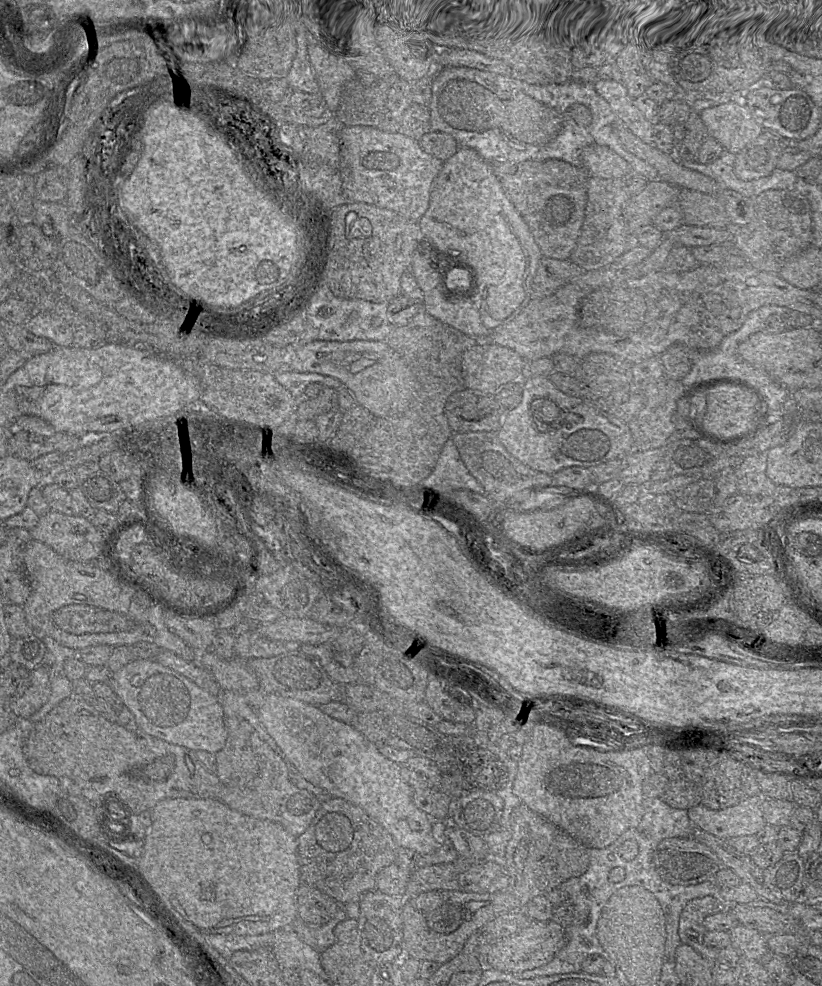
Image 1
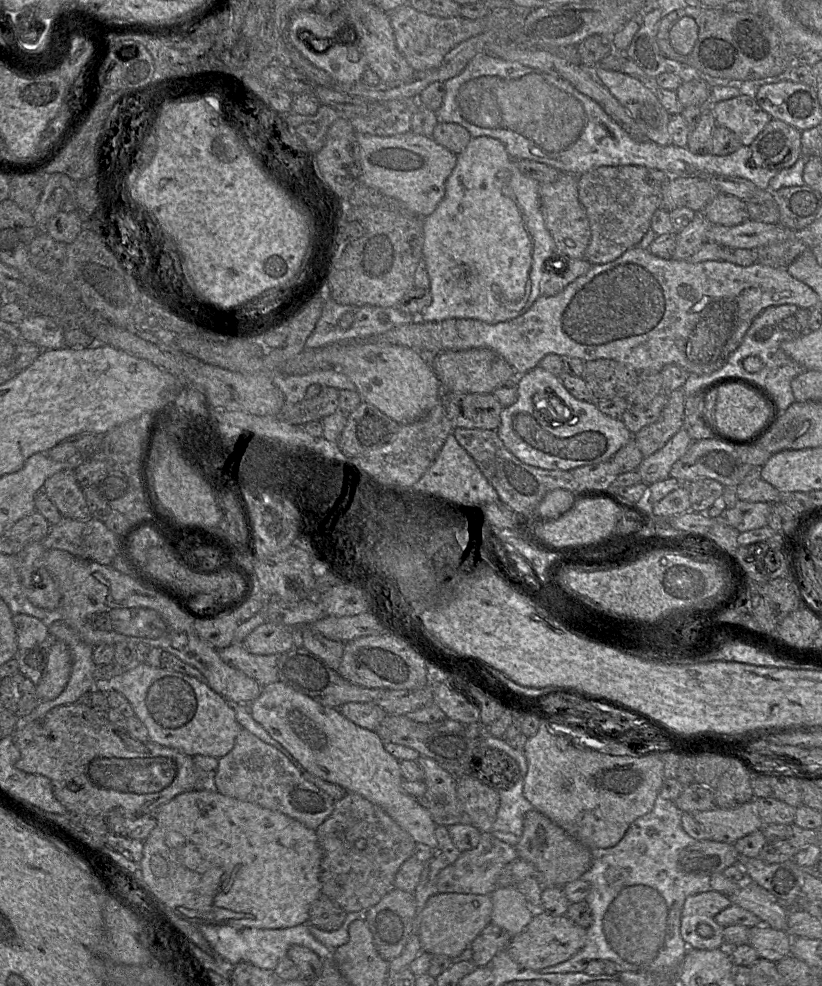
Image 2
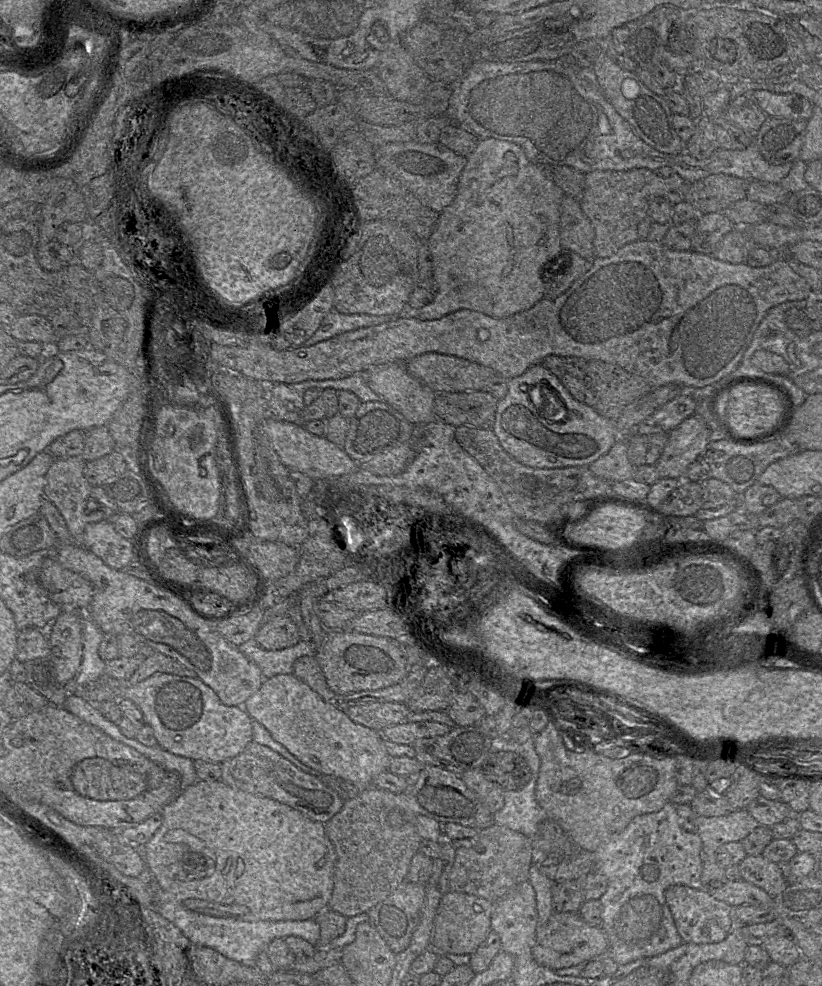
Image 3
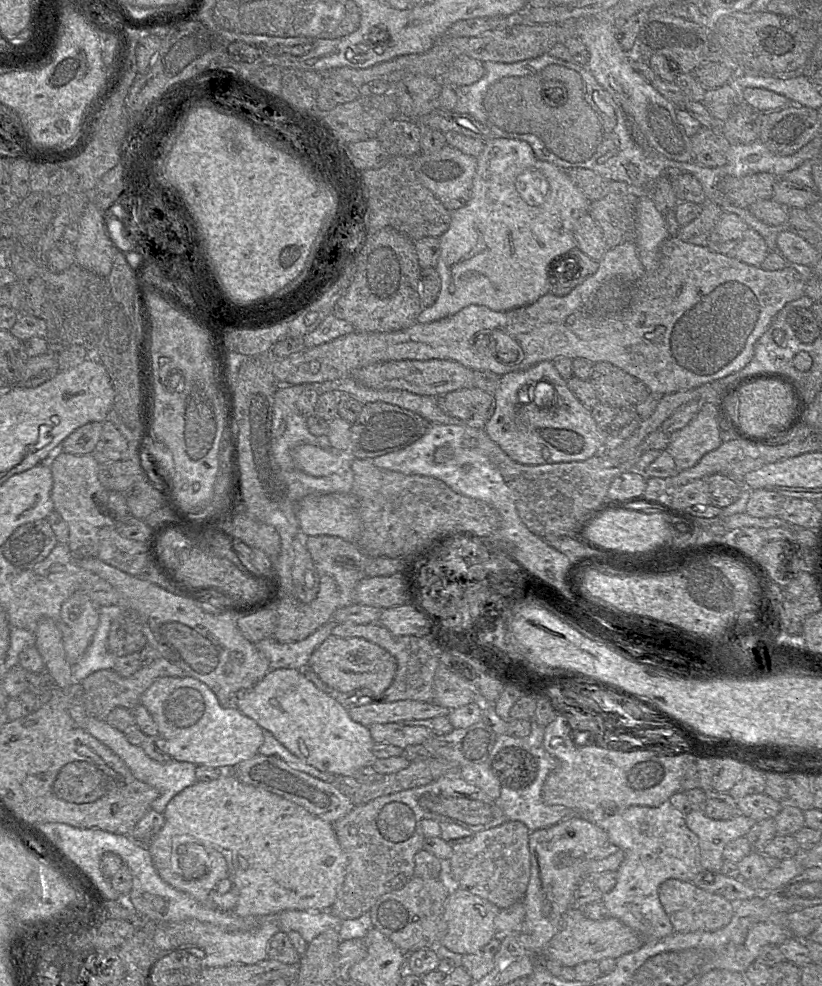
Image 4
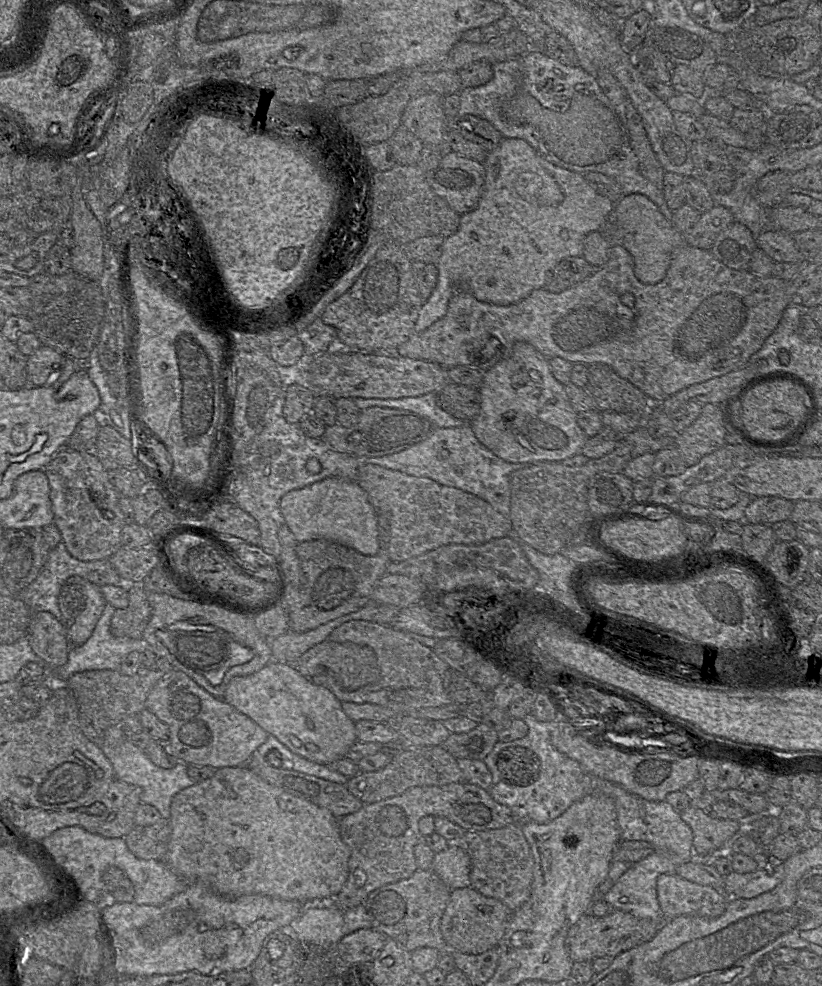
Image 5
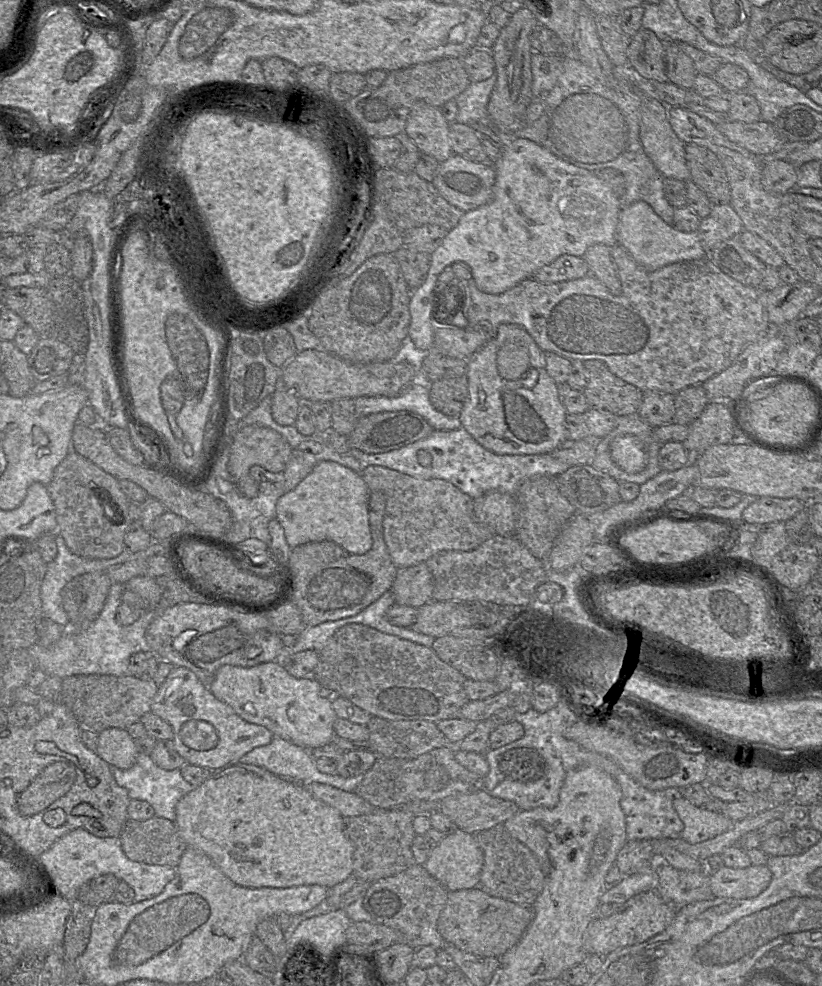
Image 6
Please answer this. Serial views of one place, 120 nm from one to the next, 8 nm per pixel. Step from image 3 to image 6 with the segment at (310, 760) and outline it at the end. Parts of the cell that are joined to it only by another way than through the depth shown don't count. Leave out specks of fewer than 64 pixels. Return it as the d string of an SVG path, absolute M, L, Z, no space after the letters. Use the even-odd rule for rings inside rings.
M271 661L252 667L223 665L216 671L208 688L217 699L228 704L247 722L262 725L275 737L285 739L297 746L311 750L332 743L336 737L334 722L338 716L332 706L333 696L326 693L312 676L295 678L290 675L281 661Z

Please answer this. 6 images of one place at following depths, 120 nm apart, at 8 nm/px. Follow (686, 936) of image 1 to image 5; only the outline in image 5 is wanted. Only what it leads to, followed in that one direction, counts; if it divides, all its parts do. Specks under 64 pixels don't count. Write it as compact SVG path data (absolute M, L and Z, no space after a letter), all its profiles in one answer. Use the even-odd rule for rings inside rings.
M677 874L657 878L657 899L664 920L681 915L716 918L726 909L728 897L711 886L700 885Z

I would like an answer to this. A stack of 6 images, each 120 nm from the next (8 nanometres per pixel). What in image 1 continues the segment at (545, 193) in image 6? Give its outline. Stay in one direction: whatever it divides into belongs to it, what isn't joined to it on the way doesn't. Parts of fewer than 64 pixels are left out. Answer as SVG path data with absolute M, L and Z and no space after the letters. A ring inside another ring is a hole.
M460 147L453 156L444 161L443 166L433 184L433 191L431 193L429 208L419 220L419 225L421 229L421 243L413 254L411 268L414 272L419 287L424 294L423 308L432 317L446 325L459 330L467 336L473 337L475 339L486 339L491 334L512 321L517 315L519 315L528 304L528 302L533 298L532 281L537 272L540 260L543 257L540 248L537 245L528 225L507 196L500 180L493 170L491 163L484 160L475 150L467 147ZM458 257L460 257L468 265L468 270L473 275L474 281L474 289L472 292L466 294L461 293L459 296L455 295L446 286L445 273L443 272L442 268L438 267L440 261L446 261L446 263L449 264L450 261L447 261L446 259L452 258L453 260L456 260Z

